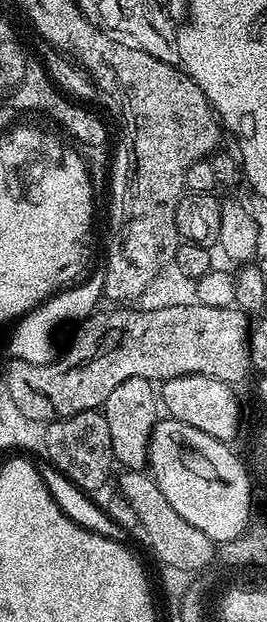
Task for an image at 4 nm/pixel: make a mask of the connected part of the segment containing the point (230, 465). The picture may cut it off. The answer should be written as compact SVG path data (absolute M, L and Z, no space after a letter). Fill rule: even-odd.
M170 418L160 419L151 435L147 464L149 475L156 479L156 486L167 493L169 506L173 506L173 510L177 510L177 514L181 514L181 518L185 518L189 526L197 526L197 530L202 533L211 533L211 538L224 540L228 535L235 535L243 527L247 512L247 484L242 468L232 459L235 448L221 440L215 444L216 440L217 438L201 430L193 430L193 426L185 426L185 422Z

